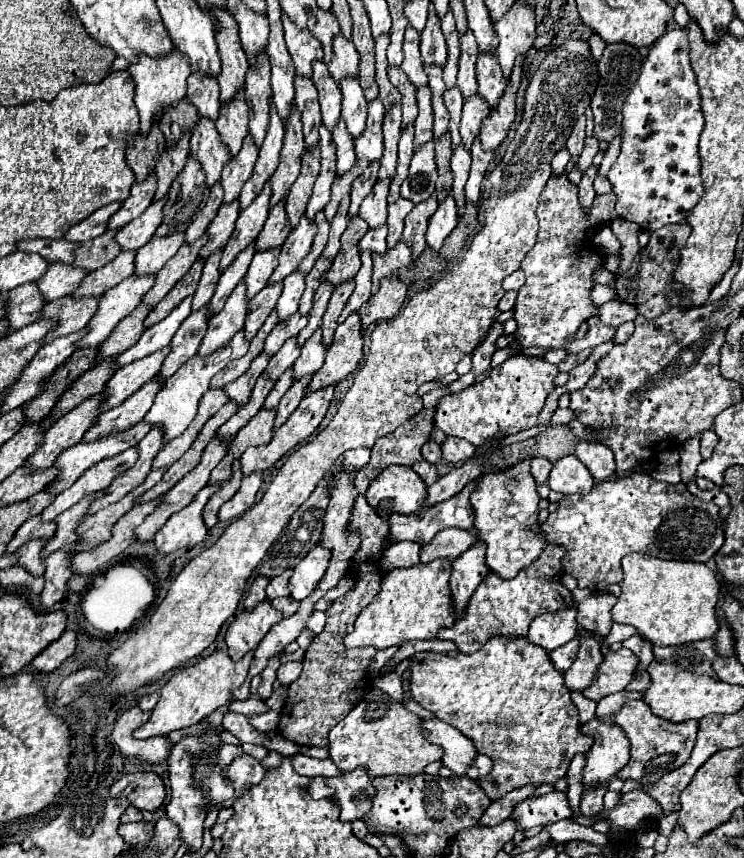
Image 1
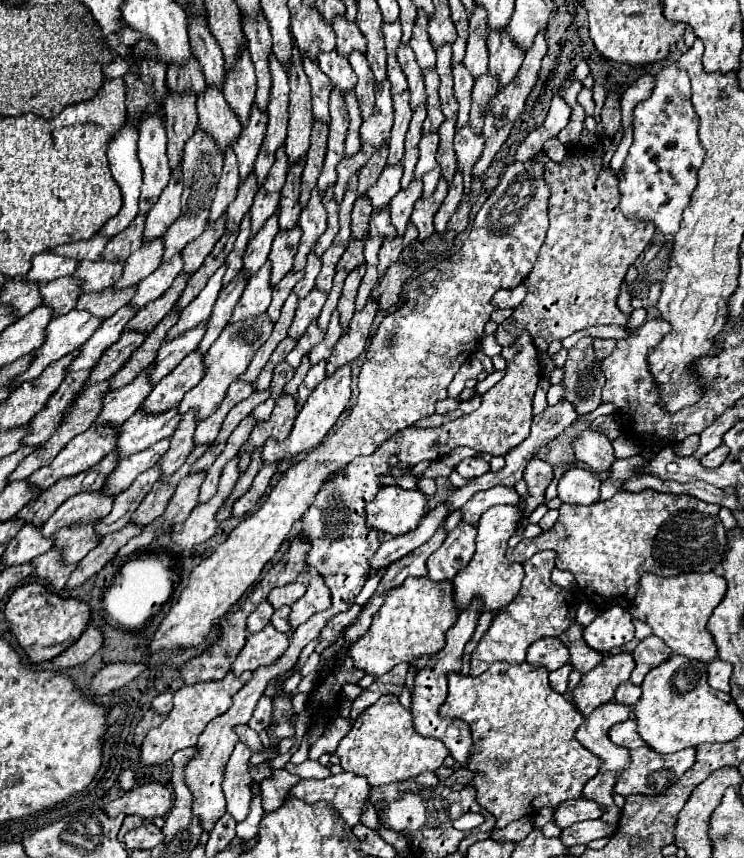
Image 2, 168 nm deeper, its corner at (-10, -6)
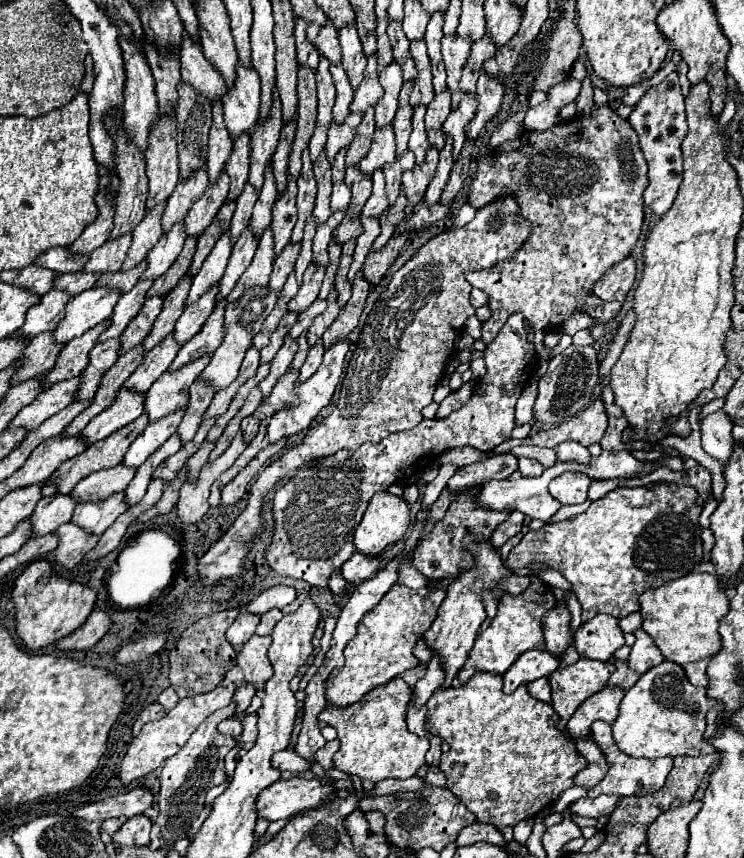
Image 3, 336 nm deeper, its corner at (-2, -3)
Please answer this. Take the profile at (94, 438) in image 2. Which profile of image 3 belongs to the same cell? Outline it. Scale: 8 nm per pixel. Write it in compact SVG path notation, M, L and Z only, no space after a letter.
M121 388L119 396L111 404L111 408L107 408L99 416L95 416L81 432L83 438L87 440L87 444L107 438L111 432L115 432L115 430L123 428L125 424L133 422L135 418L139 418L143 414L143 396L145 394L141 394L141 392Z

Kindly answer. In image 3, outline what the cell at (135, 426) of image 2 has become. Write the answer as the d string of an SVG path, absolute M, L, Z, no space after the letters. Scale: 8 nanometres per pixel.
M211 356L193 360L191 364L171 370L163 374L159 380L155 380L155 384L147 390L147 398L145 398L145 414L149 416L151 422L187 404L187 396L189 396L187 388L203 372L203 368L207 366L207 360L211 360Z

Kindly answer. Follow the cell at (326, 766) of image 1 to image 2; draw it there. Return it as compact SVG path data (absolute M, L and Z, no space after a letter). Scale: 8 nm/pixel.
M311 759L303 761L301 765L287 763L287 765L285 765L285 769L287 769L289 773L295 773L295 775L299 775L301 779L327 779L327 777L331 777L331 771L329 771L329 767L321 765L319 761L311 761Z

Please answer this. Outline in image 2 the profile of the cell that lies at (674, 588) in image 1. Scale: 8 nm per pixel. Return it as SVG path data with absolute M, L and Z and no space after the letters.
M643 573L637 587L637 597L631 605L631 615L651 627L651 631L671 647L673 653L691 659L711 661L717 657L713 635L707 631L707 621L713 609L723 601L727 583L723 577L711 573L683 573L675 577L659 577Z

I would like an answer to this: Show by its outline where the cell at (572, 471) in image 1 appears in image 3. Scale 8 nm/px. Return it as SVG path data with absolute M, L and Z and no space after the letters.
M565 472L551 480L549 492L561 504L581 504L587 500L591 478L581 472Z

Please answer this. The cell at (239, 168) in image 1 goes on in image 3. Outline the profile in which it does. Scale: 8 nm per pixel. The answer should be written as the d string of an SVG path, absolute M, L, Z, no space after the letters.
M239 64L235 84L231 84L231 88L221 98L225 124L233 138L255 126L255 120L259 118L259 94L259 74L253 66L247 68Z

